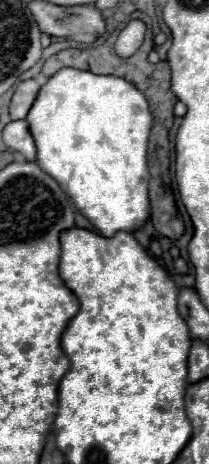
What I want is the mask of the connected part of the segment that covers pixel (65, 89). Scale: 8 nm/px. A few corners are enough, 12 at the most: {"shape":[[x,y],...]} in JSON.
{"shape":[[62,68],[26,122],[102,236],[150,216],[146,96]]}

